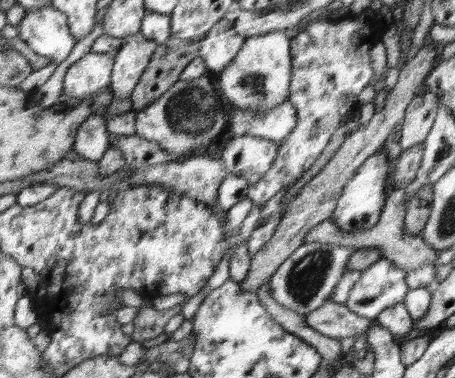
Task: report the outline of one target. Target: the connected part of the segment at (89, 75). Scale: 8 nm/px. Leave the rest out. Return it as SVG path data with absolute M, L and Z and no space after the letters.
M91 52L78 60L66 76L64 94L83 100L108 88L115 55L116 52Z

